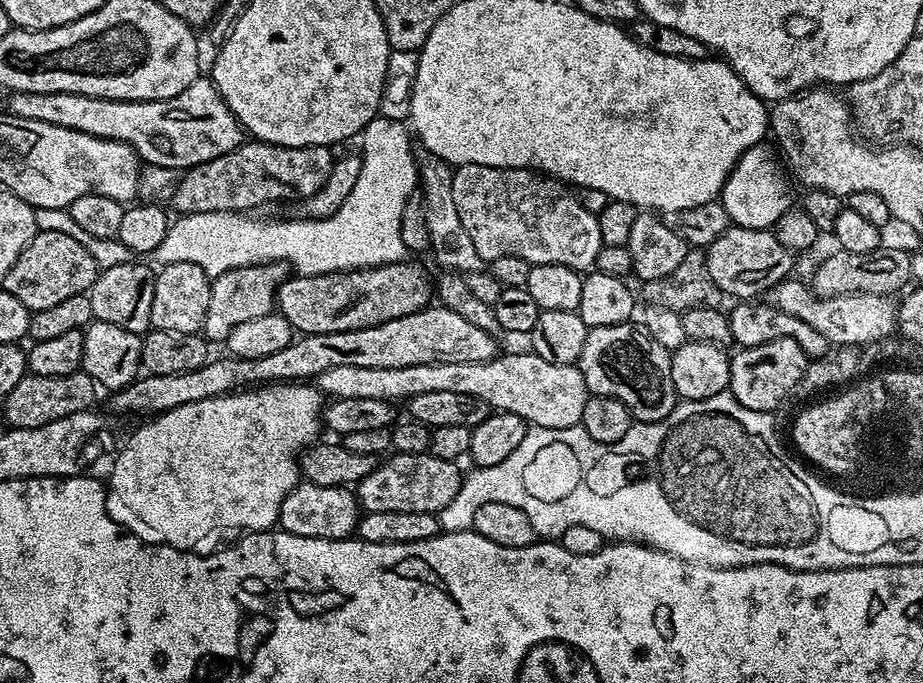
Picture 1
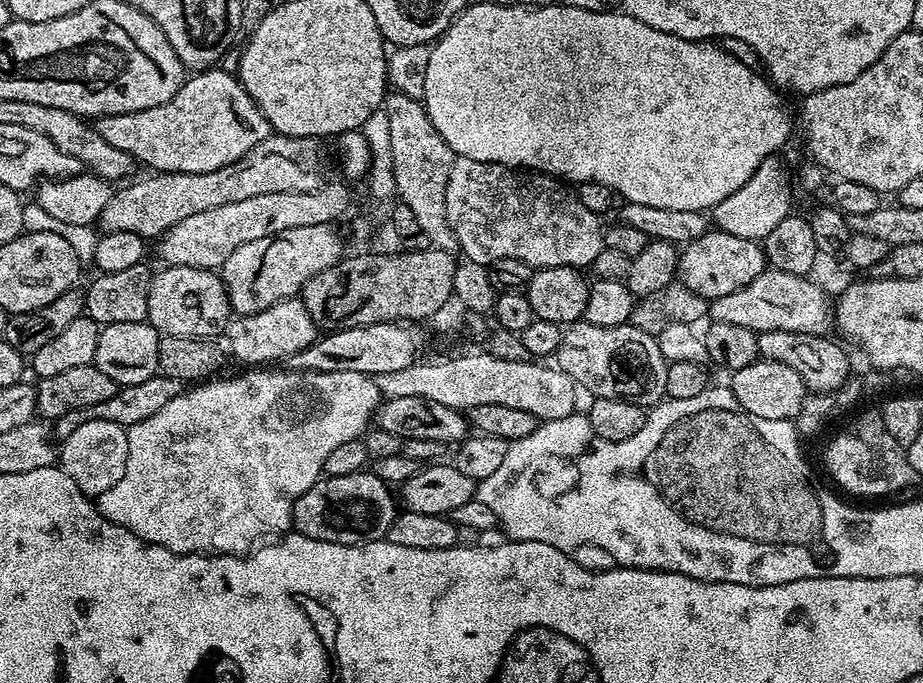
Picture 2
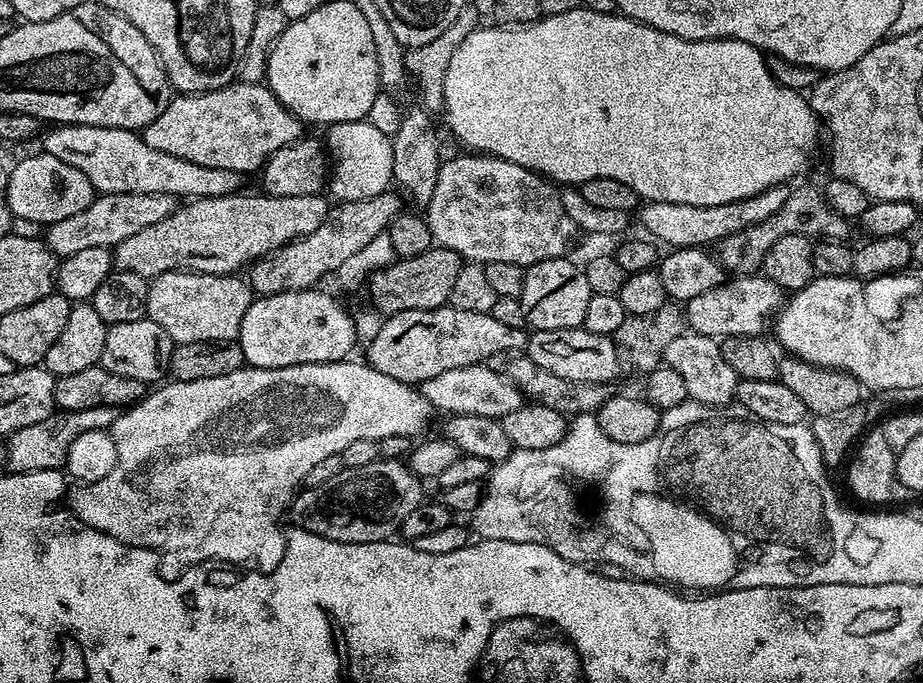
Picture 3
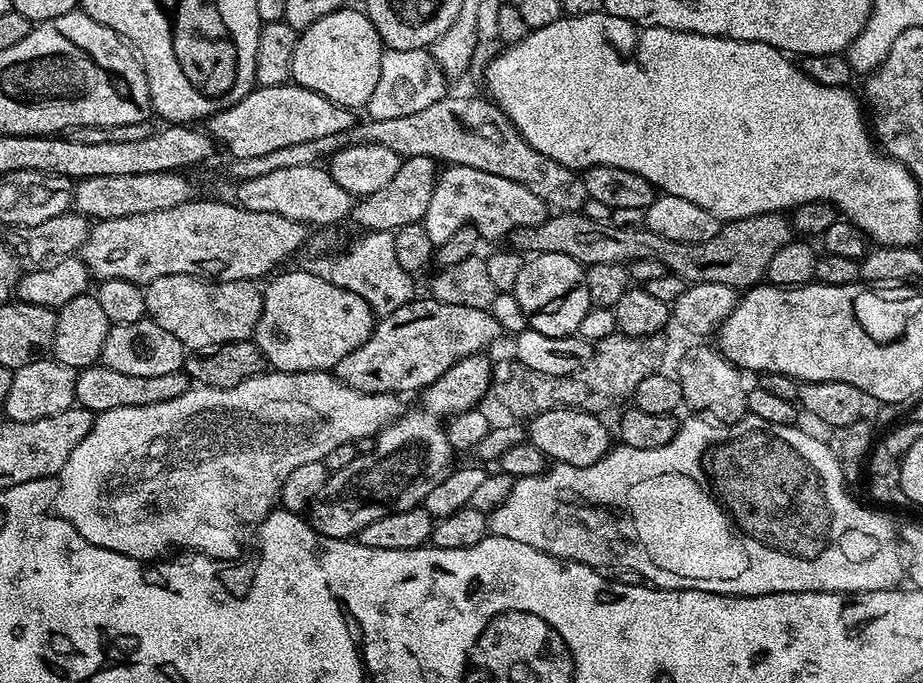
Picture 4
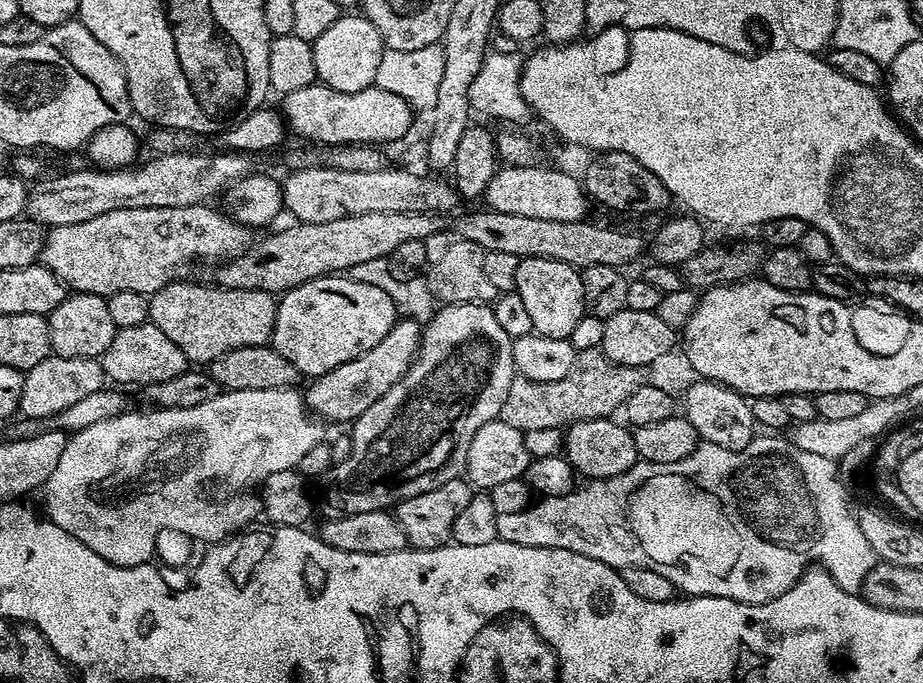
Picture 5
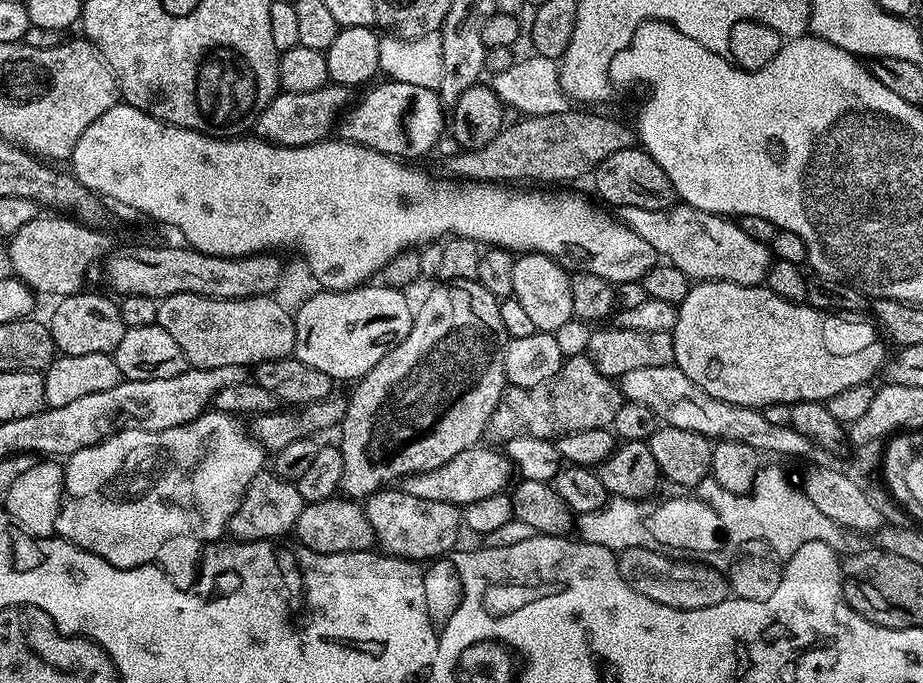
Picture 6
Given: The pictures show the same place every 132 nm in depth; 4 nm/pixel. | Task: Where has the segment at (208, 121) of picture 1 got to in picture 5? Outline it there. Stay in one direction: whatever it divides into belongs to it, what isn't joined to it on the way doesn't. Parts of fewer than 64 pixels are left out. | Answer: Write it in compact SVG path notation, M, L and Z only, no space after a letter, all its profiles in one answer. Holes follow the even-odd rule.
M314 83L294 90L283 97L282 115L291 135L301 136L301 141L317 144L367 144L388 146L400 140L412 128L414 110L398 94L378 87L361 92L343 92Z

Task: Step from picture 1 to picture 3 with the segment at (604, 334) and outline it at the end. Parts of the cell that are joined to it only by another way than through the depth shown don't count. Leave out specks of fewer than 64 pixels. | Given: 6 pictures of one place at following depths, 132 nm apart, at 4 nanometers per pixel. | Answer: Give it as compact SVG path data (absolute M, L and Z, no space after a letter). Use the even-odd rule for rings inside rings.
M583 326L566 330L533 331L528 338L527 354L542 366L542 370L550 370L550 374L558 374L558 378L566 378L579 384L611 385L612 379L620 372L622 352L615 339L602 334L590 334Z

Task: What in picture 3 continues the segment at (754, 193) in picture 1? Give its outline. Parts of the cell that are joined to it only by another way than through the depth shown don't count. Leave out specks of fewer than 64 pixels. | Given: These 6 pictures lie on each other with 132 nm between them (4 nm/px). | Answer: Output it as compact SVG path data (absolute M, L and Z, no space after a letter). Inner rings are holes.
M776 184L764 190L762 194L756 194L738 202L726 202L722 206L686 206L678 202L648 202L639 209L638 217L640 216L641 226L649 232L645 233L661 245L668 244L664 246L669 249L716 246L722 238L730 238L730 234L738 234L738 230L746 230L746 226L758 226L758 222L766 222L770 214L778 214L778 210L782 210L782 206L788 200L788 193L789 189L785 185Z

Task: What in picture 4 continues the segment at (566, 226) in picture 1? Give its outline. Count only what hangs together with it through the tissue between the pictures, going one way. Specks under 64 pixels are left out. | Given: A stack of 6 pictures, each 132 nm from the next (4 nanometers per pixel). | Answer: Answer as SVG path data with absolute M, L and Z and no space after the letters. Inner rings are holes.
M454 164L445 167L437 175L434 194L430 197L430 206L426 206L422 221L433 246L444 244L446 238L452 237L462 226L472 224L480 212L480 200L484 199L492 200L492 232L496 236L503 232L511 234L517 228L533 228L550 215L548 205L538 198L538 194L526 190L526 186L510 182L510 178L498 178L498 174L486 174L482 170Z

